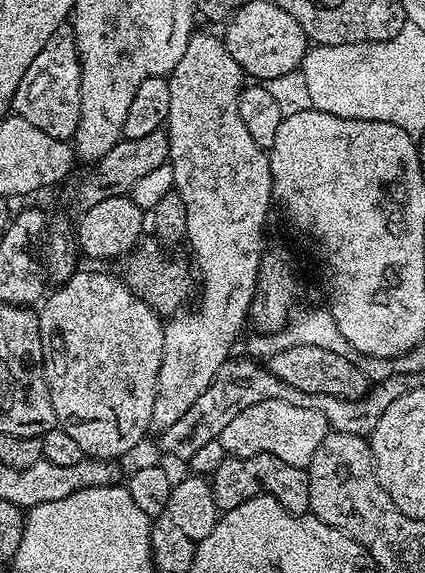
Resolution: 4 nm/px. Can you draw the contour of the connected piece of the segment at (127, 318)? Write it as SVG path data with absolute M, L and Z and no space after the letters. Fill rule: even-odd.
M78 272L75 276L68 277L66 284L60 285L54 293L52 292L45 297L38 312L38 325L42 339L42 368L46 372L52 410L56 410L58 427L64 430L64 434L70 435L75 440L76 446L80 446L80 450L87 457L95 460L117 461L118 456L128 455L145 438L146 431L151 431L152 428L152 406L156 406L156 386L160 374L160 362L164 354L163 317L155 309L149 308L121 279L109 276L106 272Z

